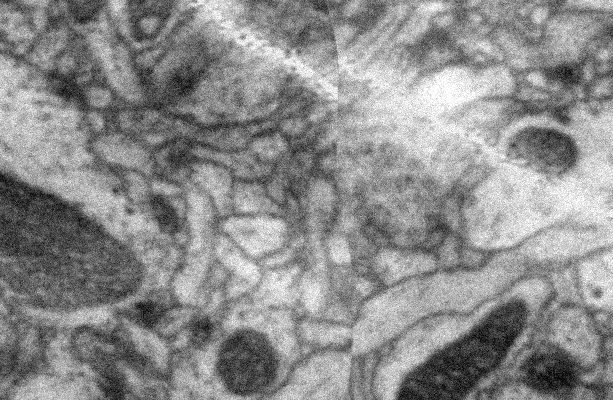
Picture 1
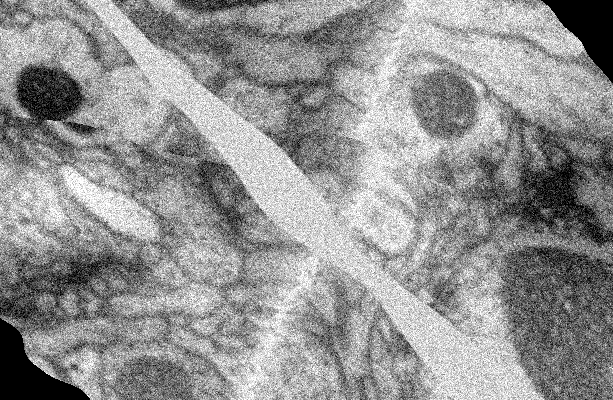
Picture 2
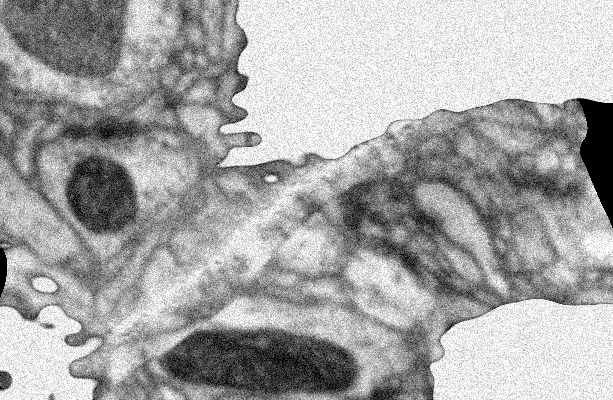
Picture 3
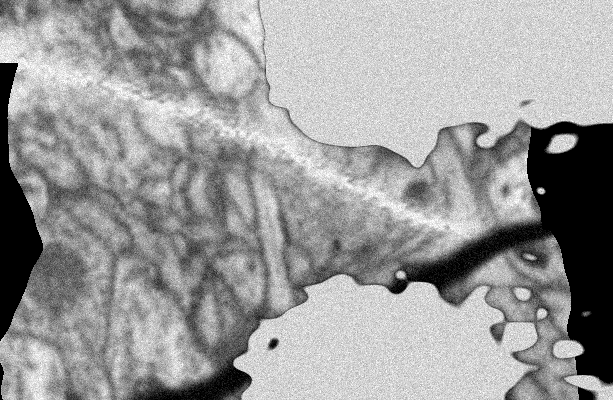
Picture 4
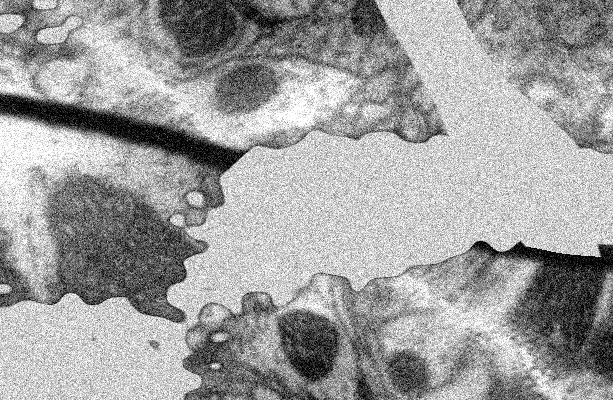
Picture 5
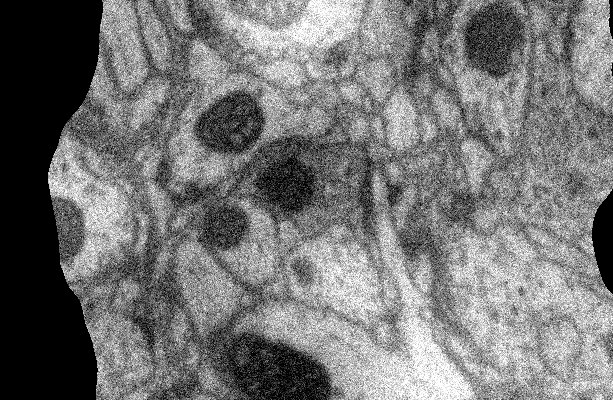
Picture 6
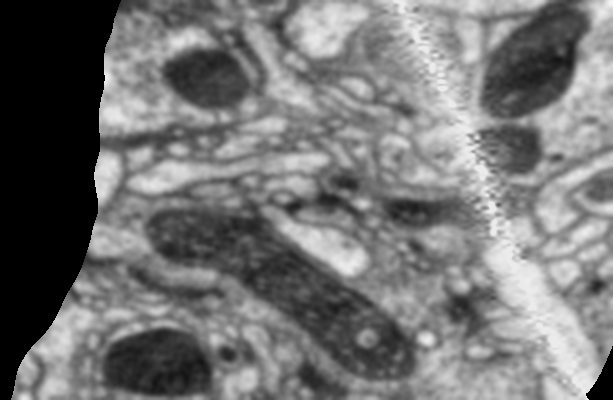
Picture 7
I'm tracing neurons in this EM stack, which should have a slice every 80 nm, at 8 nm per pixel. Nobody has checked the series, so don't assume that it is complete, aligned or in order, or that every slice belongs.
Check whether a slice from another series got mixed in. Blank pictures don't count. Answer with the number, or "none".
7

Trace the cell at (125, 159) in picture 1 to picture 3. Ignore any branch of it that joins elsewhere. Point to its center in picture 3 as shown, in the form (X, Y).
(210, 17)

